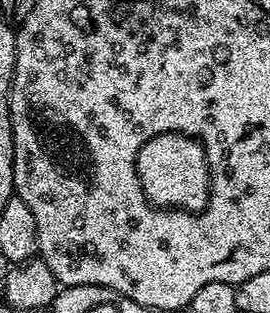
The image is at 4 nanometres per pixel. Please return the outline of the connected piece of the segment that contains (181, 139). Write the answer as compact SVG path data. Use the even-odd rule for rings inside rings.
M187 134L153 136L153 140L146 142L137 152L135 171L145 196L162 209L198 212L205 209L211 199L211 169L207 153L199 139Z

